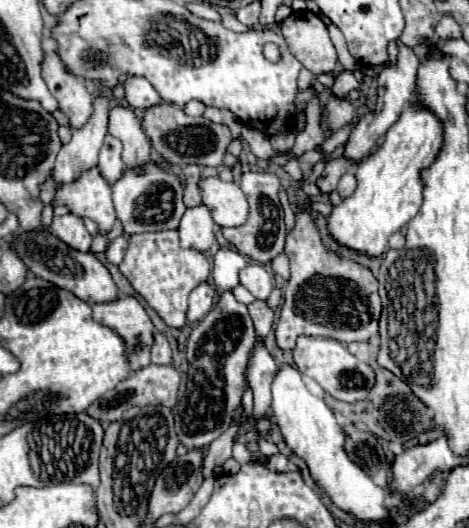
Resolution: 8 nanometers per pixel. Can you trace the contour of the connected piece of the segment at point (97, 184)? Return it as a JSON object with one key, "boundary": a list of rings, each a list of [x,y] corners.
{"boundary":[[[97,167],[85,171],[75,183],[59,187],[55,205],[67,205],[73,215],[89,217],[101,227],[101,235],[107,235],[115,223],[111,187],[103,181]]]}

